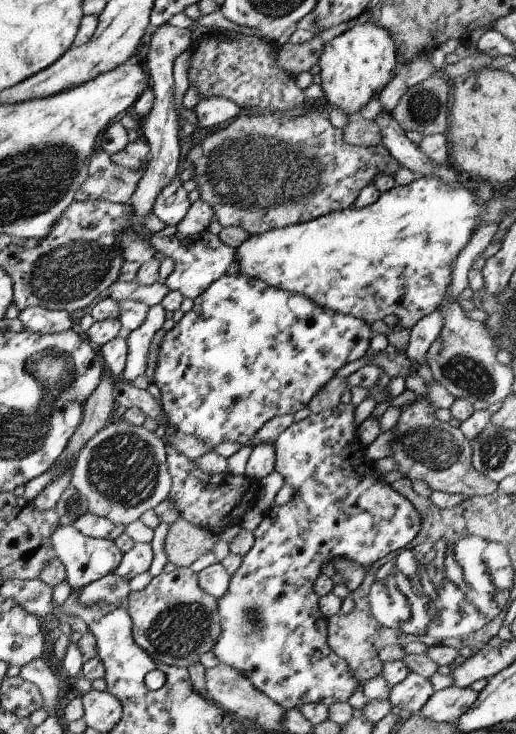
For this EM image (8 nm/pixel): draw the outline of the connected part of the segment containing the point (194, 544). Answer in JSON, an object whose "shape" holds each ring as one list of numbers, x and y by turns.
{"shape":[[181,517,168,524,163,541,166,559,176,567,188,567,199,556,211,551,218,537]]}

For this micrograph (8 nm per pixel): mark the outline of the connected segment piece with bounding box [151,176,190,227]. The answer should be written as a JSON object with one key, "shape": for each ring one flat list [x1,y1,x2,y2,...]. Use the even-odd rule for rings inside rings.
{"shape":[[175,176,156,196,151,213,155,214,163,224,175,227,189,207,187,193,181,187,178,176]]}

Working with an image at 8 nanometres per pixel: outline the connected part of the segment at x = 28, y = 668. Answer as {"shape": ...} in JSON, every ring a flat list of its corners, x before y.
{"shape":[[41,655,39,658,30,660,20,668,18,675,22,679,34,684,43,697,42,708,48,715,55,714,59,706,58,682,59,674,55,672,49,662,45,662]]}

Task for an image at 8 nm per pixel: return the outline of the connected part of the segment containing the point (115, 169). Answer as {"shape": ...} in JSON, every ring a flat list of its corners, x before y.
{"shape":[[93,151,87,163,87,178,75,191,73,200,109,201,125,204,133,194,145,168,128,169,111,161,105,151]]}

